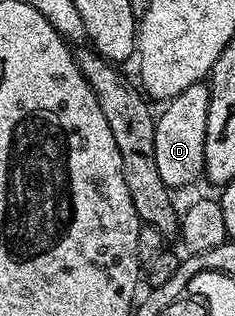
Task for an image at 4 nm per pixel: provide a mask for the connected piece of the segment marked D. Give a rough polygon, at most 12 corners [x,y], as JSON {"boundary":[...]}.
{"boundary":[[209,84],[171,98],[155,120],[167,188],[205,172]]}

